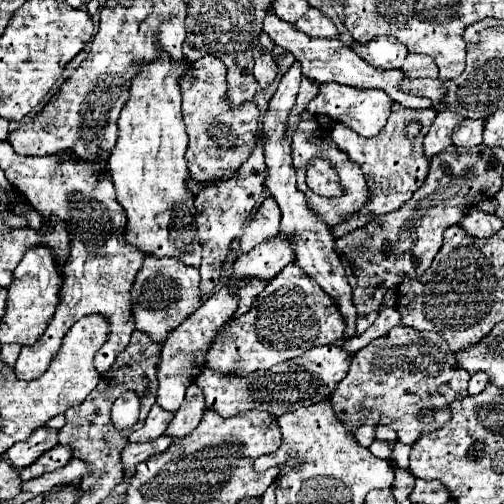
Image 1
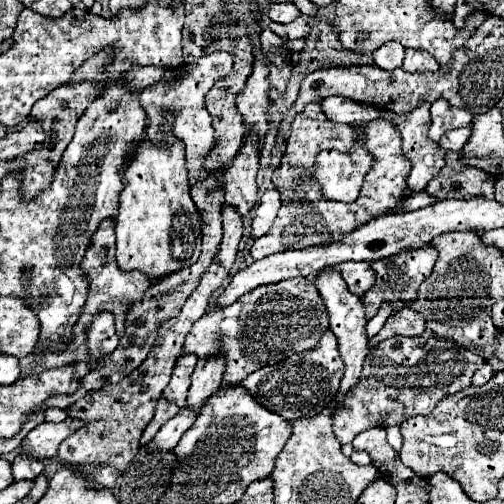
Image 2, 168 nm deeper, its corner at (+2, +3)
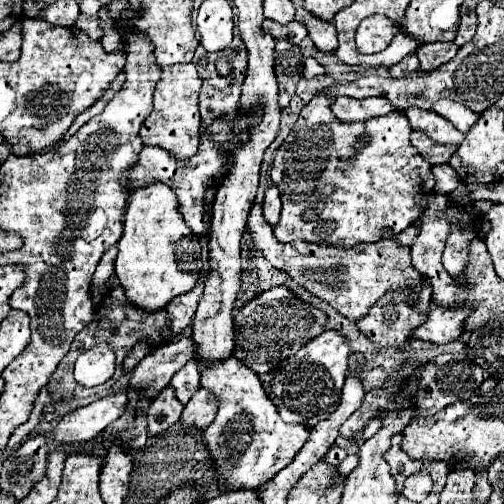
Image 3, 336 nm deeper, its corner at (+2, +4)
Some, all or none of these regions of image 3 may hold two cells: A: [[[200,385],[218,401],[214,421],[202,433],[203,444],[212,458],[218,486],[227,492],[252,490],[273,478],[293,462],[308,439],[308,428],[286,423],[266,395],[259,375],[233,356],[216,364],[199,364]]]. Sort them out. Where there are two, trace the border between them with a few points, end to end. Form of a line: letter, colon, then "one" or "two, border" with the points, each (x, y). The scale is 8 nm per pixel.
A: one

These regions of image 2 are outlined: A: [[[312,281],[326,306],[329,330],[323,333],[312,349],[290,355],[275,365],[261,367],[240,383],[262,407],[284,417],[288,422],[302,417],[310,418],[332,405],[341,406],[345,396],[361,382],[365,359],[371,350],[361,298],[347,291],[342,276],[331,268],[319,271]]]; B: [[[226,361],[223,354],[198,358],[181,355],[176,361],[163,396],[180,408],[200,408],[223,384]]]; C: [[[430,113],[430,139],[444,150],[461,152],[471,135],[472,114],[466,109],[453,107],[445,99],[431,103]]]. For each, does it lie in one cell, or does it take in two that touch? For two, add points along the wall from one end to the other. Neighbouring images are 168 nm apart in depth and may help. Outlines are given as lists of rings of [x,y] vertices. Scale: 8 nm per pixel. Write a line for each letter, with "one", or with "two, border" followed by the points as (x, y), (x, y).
A: two, border (329, 330), (337, 339), (339, 355), (344, 365), (334, 397), (334, 404)
B: two, border (199, 358), (190, 376), (190, 384), (185, 401), (186, 405)
C: two, border (470, 128), (467, 126), (452, 128), (447, 130), (437, 141)

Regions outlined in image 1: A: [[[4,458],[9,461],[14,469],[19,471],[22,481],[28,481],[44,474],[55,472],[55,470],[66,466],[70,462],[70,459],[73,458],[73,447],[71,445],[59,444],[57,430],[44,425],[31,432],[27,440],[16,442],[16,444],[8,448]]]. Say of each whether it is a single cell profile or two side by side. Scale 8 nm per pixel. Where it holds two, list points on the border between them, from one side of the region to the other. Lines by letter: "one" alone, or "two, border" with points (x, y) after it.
A: two, border (58, 444), (56, 443), (34, 461), (18, 470)

